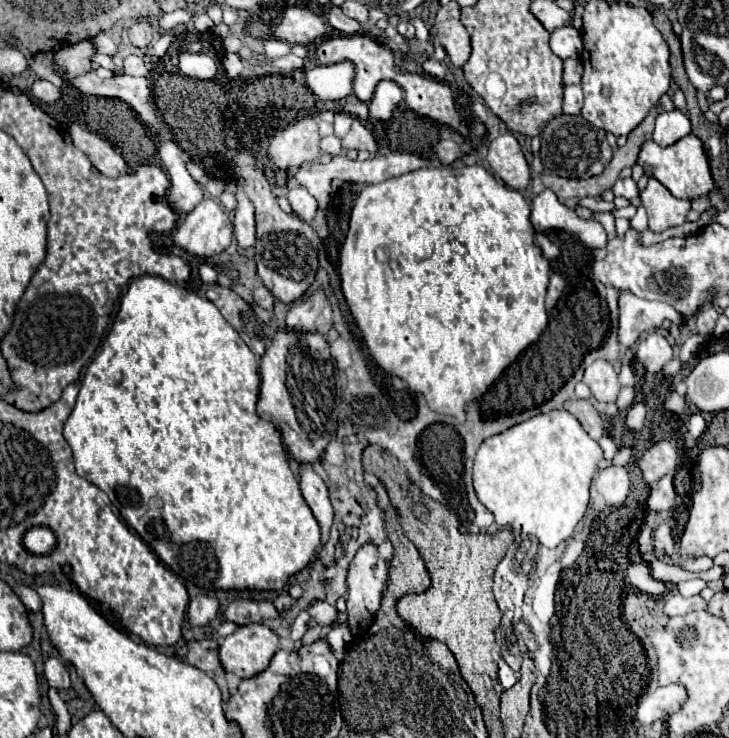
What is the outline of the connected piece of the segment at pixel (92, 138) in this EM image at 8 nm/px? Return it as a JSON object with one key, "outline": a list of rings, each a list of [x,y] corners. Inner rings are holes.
{"outline":[[[72,124],[70,136],[72,136],[74,146],[78,150],[82,150],[88,156],[88,160],[94,164],[94,168],[98,168],[104,176],[116,178],[128,170],[124,158],[110,146],[108,140],[100,138],[98,134],[94,134],[78,124]]]}

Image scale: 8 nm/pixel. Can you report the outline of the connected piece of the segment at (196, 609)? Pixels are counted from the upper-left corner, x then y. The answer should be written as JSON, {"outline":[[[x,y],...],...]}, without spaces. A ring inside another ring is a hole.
{"outline":[[[196,596],[188,604],[186,618],[192,626],[206,626],[218,614],[218,600],[212,596]]]}

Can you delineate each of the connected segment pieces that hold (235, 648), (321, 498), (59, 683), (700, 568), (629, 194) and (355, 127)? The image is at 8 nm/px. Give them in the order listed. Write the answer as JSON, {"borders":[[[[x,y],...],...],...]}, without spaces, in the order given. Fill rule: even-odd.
{"borders":[[[[246,624],[220,642],[218,654],[226,672],[252,678],[268,668],[276,650],[280,650],[280,640],[268,626]]],[[[302,462],[298,466],[298,474],[300,474],[302,496],[304,496],[306,504],[310,506],[310,510],[314,512],[314,516],[320,524],[320,530],[322,530],[322,544],[326,544],[332,520],[334,520],[332,504],[330,504],[330,498],[328,498],[328,488],[326,488],[324,480],[314,472],[312,464]]],[[[54,656],[48,658],[44,664],[44,674],[46,674],[46,680],[50,686],[54,686],[58,690],[70,688],[70,676],[68,676],[68,670],[60,658],[54,658]]],[[[700,556],[699,558],[683,558],[678,562],[680,567],[690,572],[706,572],[708,568],[712,568],[712,560],[708,556]]],[[[618,178],[616,184],[612,186],[612,192],[614,192],[614,196],[622,196],[628,200],[638,196],[638,188],[636,188],[634,180],[630,180],[630,178]]],[[[354,118],[350,132],[342,138],[342,150],[368,150],[368,152],[376,152],[378,150],[378,142],[374,138],[374,134],[358,120]]]]}

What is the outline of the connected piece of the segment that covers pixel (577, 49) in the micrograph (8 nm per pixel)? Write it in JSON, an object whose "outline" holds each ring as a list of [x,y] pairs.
{"outline":[[[572,26],[558,28],[550,36],[550,48],[560,58],[578,58],[582,54],[582,36]]]}

